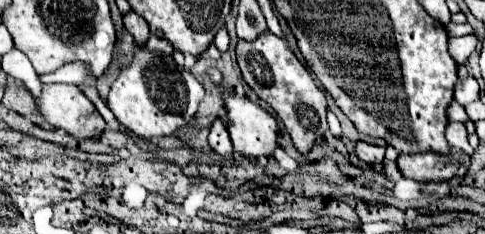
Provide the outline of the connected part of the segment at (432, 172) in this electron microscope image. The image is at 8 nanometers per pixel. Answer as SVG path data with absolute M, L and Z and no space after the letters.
M400 154L396 164L404 178L416 182L450 180L458 170L456 164L448 162L448 156L438 156L438 154L410 154L410 156Z

